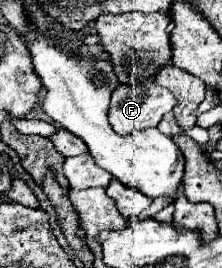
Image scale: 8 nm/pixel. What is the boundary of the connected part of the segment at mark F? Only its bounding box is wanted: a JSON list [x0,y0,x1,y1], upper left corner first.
[108,81,174,135]

